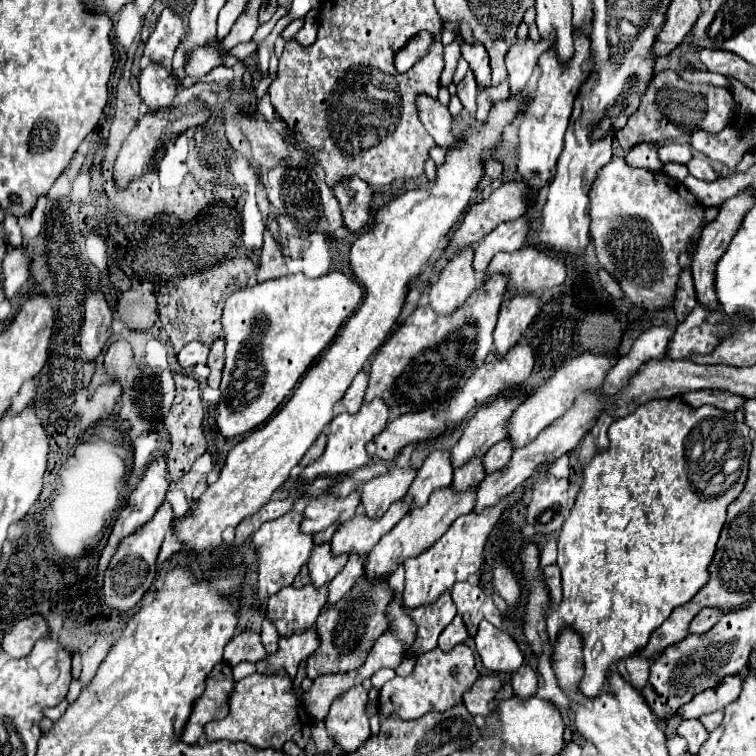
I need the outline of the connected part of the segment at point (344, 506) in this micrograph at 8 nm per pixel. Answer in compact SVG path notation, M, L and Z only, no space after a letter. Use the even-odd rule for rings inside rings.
M352 491L346 497L326 495L326 493L318 495L304 509L302 531L318 533L318 531L328 529L336 521L344 523L344 521L352 519L358 505L360 505L360 493L358 491Z

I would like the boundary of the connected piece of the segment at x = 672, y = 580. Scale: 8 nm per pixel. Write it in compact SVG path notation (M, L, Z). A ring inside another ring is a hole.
M674 397L674 399L664 399L664 401L662 401L662 399L660 399L660 401L648 401L648 403L646 403L646 405L644 405L644 407L638 407L638 409L636 409L636 411L632 411L632 413L630 413L630 415L626 415L626 417L622 417L622 419L616 419L616 421L614 421L614 423L612 423L612 425L610 425L610 431L608 431L608 437L610 437L610 449L606 449L606 451L602 451L602 453L596 453L596 455L594 455L594 457L592 457L592 461L590 461L590 463L588 463L588 465L586 465L586 467L584 467L584 481L582 481L582 489L580 489L580 493L578 493L578 497L576 497L576 501L574 501L574 505L572 505L572 509L570 509L570 515L568 515L568 519L566 519L566 521L564 521L564 525L562 525L562 533L560 533L560 537L558 537L558 567L560 567L560 571L562 571L562 603L560 603L560 605L558 605L558 609L556 609L556 611L554 611L554 613L550 613L550 615L548 615L548 617L546 617L546 633L548 633L548 639L550 639L550 645L554 645L554 641L556 641L556 639L558 639L558 635L560 635L560 631L562 631L562 629L566 629L566 627L570 627L570 629L574 629L574 631L576 631L576 633L578 633L578 635L580 635L580 637L582 637L582 651L584 651L584 677L582 677L582 679L580 679L580 687L578 687L578 689L580 689L580 693L582 693L582 695L584 695L584 697L588 697L588 699L592 699L592 697L598 697L598 695L600 695L600 693L602 693L602 691L604 691L604 687L606 687L606 681L608 681L608 675L610 675L610 671L612 671L612 669L610 669L610 667L614 667L614 665L616 665L616 663L618 663L618 661L622 661L622 659L626 659L626 657L632 657L632 655L636 655L636 653L638 653L638 651L640 651L640 649L644 649L644 647L646 647L646 645L648 645L648 639L650 639L650 635L652 635L652 633L654 633L654 629L656 629L656 627L660 627L660 625L662 625L662 623L664 623L664 621L666 621L666 619L668 619L668 617L670 617L670 613L672 613L672 611L674 611L674 609L676 609L676 607L680 607L680 605L684 605L684 603L688 603L688 601L690 601L690 599L692 599L692 597L694 597L694 595L696 595L696 593L698 593L698 591L700 591L700 589L702 589L702 587L704 587L704 585L706 585L706 583L708 583L708 579L710 579L710 573L708 573L708 565L710 565L710 563L712 563L712 557L714 557L714 553L716 553L716 543L718 543L718 537L720 537L720 531L722 531L722 527L724 527L724 521L726 521L726 507L728 507L728 505L730 505L730 503L732 503L732 501L734 501L734 499L736 499L736 497L738 497L738 495L740 495L740 491L742 491L742 489L744 489L744 483L746 483L746 475L748 475L748 459L750 459L750 451L752 451L752 439L750 439L750 435L746 435L746 433L744 433L744 425L740 425L740 433L738 433L738 421L736 421L736 415L734 415L734 413L726 413L726 411L722 411L722 409L716 409L716 407L698 407L698 409L692 409L692 407L684 407L684 403L680 403L680 399L678 399L678 397ZM728 459L736 459L736 497L702 497L702 491L704 491L704 489L706 489L706 487L708 487L708 485L724 485L724 481L726 481L726 477L728 477L728 475L726 475L726 473L724 473L724 465L726 465L726 461L728 461Z

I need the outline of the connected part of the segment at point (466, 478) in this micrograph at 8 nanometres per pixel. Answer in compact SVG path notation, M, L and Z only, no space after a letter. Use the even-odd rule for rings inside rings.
M472 457L464 467L454 469L454 481L452 481L452 485L454 485L454 489L458 489L458 491L466 491L468 487L478 485L480 479L484 479L482 457L480 457L480 459L478 459L478 457L476 457L476 459Z

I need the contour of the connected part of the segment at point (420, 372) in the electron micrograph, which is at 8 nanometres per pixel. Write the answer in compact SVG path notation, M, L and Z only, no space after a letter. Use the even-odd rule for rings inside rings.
M490 275L452 315L438 315L430 305L418 305L376 351L364 399L384 399L392 415L414 413L448 403L490 353L496 315L504 293L508 291L506 285L508 275Z

